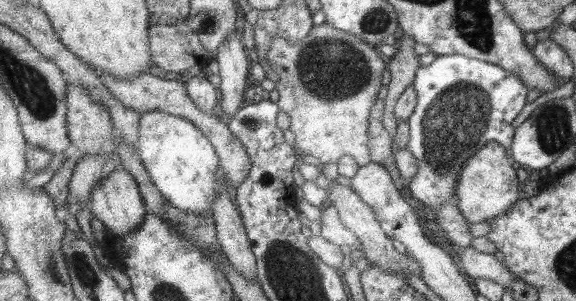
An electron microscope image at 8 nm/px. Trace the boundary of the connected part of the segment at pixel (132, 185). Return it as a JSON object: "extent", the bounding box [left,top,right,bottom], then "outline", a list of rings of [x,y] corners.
{"extent":[90,168,147,237],"outline":[[[123,168],[111,171],[107,174],[107,178],[99,181],[90,194],[90,200],[90,213],[97,217],[112,235],[117,237],[134,232],[147,214],[142,196],[139,195],[138,183]]]}

